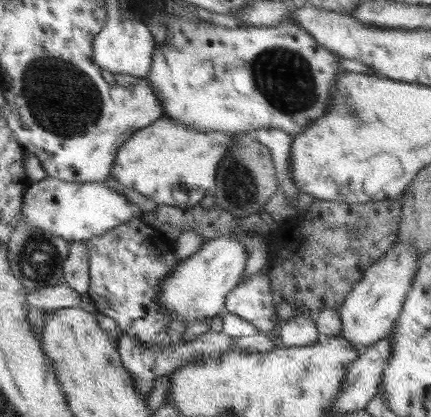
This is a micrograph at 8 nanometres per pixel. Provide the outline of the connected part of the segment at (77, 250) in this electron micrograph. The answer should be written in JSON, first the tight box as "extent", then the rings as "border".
{"extent":[63,240,89,294],"border":[[[85,240],[72,242],[69,255],[63,263],[65,283],[82,294],[89,290],[89,257]]]}

